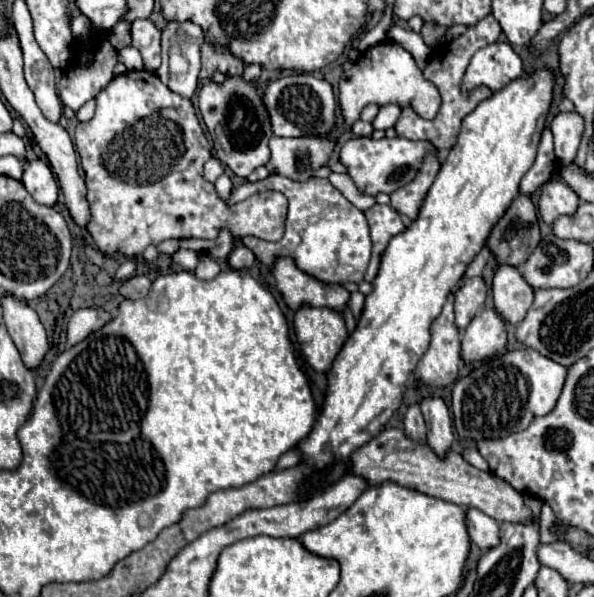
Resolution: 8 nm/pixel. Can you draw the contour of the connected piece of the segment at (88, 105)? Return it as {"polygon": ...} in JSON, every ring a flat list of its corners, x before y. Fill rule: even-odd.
{"polygon":[[91,99,88,102,86,102,77,112,76,112,76,118,80,122,88,121,92,118,95,112,96,107,96,100]]}

